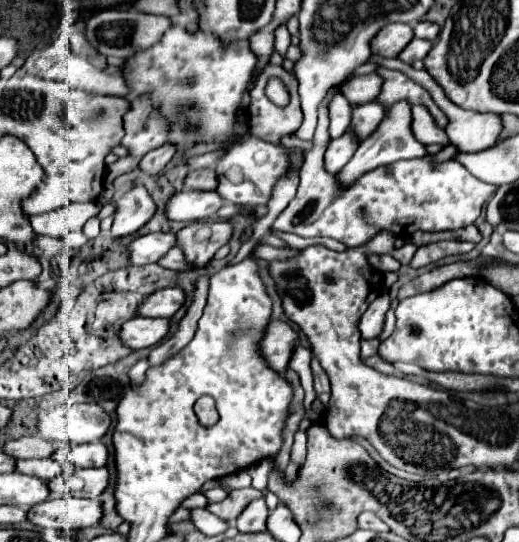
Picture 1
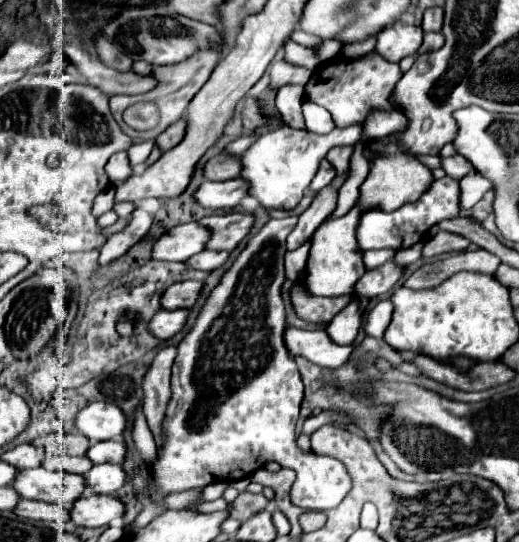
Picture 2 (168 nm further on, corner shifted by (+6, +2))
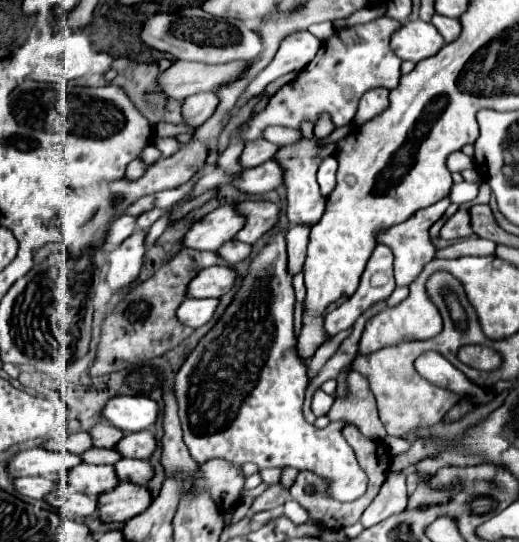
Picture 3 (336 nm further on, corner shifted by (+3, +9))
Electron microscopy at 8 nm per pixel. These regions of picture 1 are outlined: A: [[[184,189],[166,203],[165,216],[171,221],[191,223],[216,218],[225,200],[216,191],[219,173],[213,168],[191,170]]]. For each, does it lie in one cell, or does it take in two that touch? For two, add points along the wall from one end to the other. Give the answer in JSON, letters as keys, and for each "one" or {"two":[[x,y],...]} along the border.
{"A":{"two":[[184,188],[200,189],[215,190]]}}

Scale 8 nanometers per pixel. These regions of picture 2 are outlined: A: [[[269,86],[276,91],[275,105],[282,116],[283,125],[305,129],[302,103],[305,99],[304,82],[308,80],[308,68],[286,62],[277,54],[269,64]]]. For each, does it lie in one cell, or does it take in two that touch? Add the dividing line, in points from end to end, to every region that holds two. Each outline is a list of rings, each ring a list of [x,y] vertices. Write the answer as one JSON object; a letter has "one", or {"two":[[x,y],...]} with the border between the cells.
{"A":{"two":[[303,88],[300,84],[285,84],[280,85],[275,90]]}}

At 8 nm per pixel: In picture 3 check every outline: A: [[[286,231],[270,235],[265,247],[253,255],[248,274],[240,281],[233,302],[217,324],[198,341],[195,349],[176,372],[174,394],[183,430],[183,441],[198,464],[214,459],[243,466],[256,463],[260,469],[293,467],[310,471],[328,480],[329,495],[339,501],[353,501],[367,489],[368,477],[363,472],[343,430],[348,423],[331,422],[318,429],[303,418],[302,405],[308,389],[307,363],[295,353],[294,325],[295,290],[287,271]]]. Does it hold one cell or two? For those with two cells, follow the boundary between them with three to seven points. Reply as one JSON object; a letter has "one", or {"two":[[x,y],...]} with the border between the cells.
{"A":"one"}

